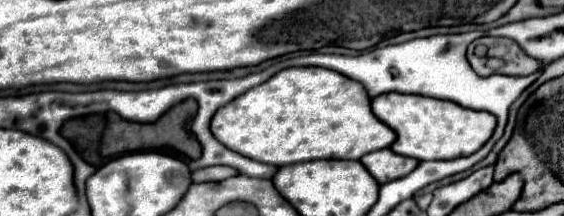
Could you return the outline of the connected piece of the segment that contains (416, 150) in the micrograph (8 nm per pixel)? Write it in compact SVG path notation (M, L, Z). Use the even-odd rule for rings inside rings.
M385 93L371 99L371 109L375 117L379 117L397 133L391 149L419 161L457 159L471 155L483 147L495 129L495 117L487 111L473 111L453 101L429 99L423 95Z

